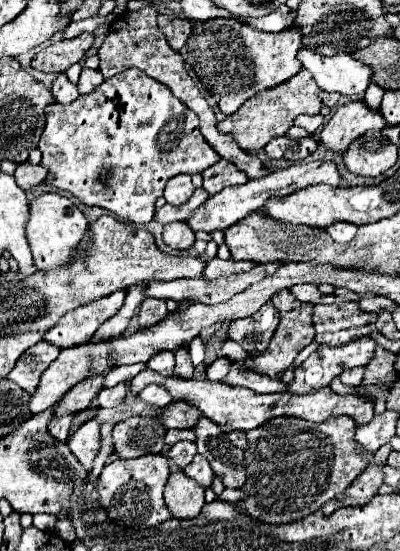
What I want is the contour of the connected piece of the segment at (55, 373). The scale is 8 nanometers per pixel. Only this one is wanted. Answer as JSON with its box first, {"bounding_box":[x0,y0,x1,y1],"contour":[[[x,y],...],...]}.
{"bounding_box":[30,342,114,414],"contour":[[[106,342],[98,344],[98,346],[88,346],[88,344],[82,344],[82,346],[74,346],[74,348],[66,348],[60,352],[60,356],[48,366],[48,370],[42,374],[40,382],[38,382],[38,390],[30,396],[30,412],[32,414],[38,414],[38,412],[44,412],[46,408],[50,408],[54,402],[60,400],[62,394],[66,394],[74,384],[78,384],[80,380],[88,378],[88,376],[94,376],[94,374],[106,374],[114,364],[108,360],[108,348],[106,348]]]}

